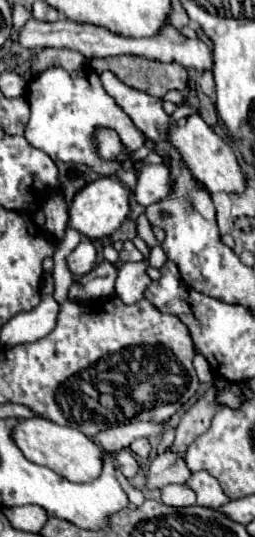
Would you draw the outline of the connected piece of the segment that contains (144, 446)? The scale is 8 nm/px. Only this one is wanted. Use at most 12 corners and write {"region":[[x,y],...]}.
{"region":[[135,439],[129,445],[135,455],[149,457],[151,445],[147,439]]}

